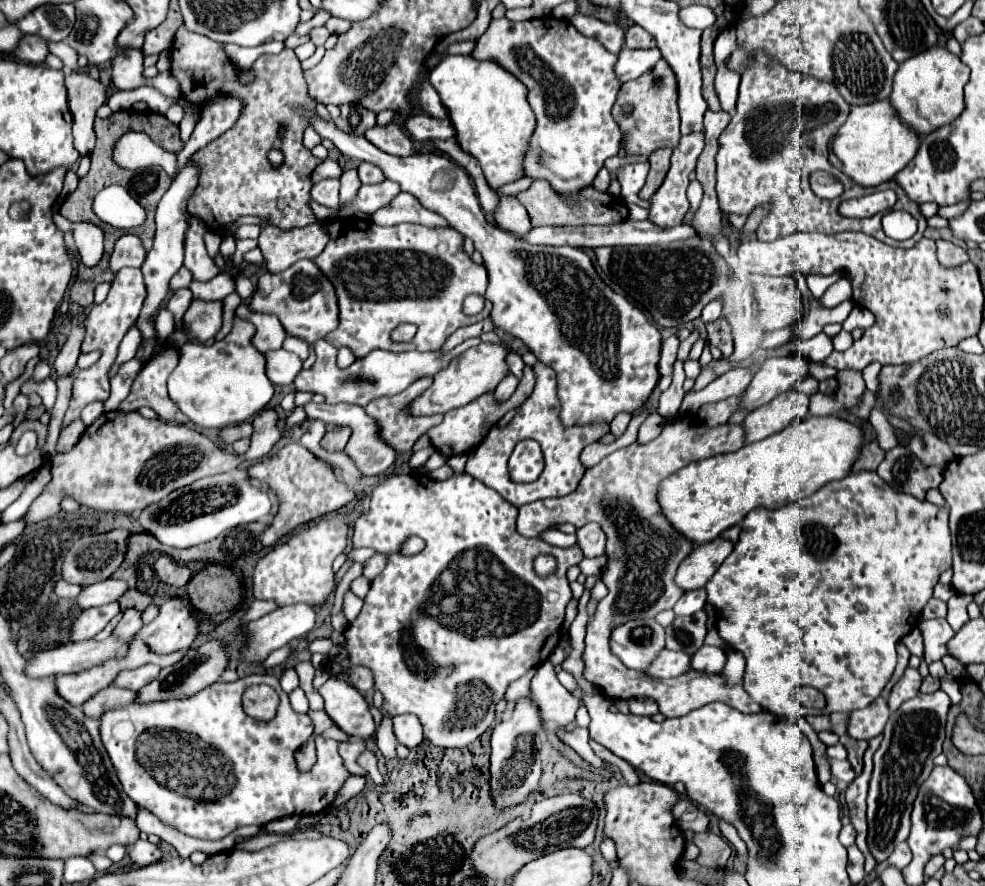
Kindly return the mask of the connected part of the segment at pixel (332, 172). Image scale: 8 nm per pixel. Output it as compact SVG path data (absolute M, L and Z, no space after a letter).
M331 159L321 161L321 163L313 169L311 181L313 181L313 183L319 183L319 181L323 181L323 179L327 179L327 177L341 177L341 167L339 167L335 161L331 161Z

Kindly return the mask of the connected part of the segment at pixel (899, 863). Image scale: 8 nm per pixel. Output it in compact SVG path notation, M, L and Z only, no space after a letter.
M903 841L903 843L899 843L897 847L893 850L893 853L888 857L885 863L889 863L889 865L895 865L897 869L903 869L909 861L911 861L911 849L909 849L909 845Z

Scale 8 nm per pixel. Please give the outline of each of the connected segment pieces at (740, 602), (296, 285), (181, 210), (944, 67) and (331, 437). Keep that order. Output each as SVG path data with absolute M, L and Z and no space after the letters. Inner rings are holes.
M859 471L859 473L849 473L847 477L839 481L829 481L823 485L819 491L813 495L789 503L779 509L753 509L743 521L741 521L741 535L737 545L733 547L731 555L719 565L715 575L707 581L705 591L707 591L707 601L715 607L717 611L717 631L719 637L735 651L741 651L747 667L745 667L745 679L743 679L743 689L765 709L771 711L779 717L787 719L799 719L805 715L829 715L835 711L857 711L867 707L871 701L879 697L887 681L891 679L897 663L897 643L917 625L923 607L927 601L933 597L933 587L939 581L939 575L951 567L953 561L953 545L951 545L951 531L949 531L949 509L947 505L939 507L929 501L919 501L907 493L891 489L879 475L877 471ZM799 685L809 685L819 689L827 705L825 709L807 709L799 701L791 699L791 693Z
M297 261L291 269L283 273L265 273L259 277L257 291L251 295L251 311L277 315L285 333L291 337L299 337L307 343L315 343L323 339L329 331L339 325L339 307L335 301L335 291L319 267L313 261Z
M187 161L185 169L173 179L169 191L163 195L159 207L157 207L157 233L155 233L155 243L153 249L147 253L145 263L141 265L143 277L145 277L145 285L147 285L147 299L145 299L145 307L141 311L141 317L137 321L143 339L151 339L155 337L155 329L153 329L153 321L157 317L157 313L163 309L163 299L169 293L169 279L181 269L183 265L183 239L185 239L185 231L187 231L187 223L185 223L185 213L187 213L187 197L191 197L193 189L195 189L195 181L197 181L195 173L195 165L191 165L191 161Z
M931 47L925 53L919 53L899 65L893 79L889 103L895 109L897 117L911 131L915 131L915 135L925 137L939 127L953 123L965 111L963 87L967 79L969 67L957 55L949 53L945 47Z
M333 429L333 431L329 431L329 433L323 437L321 447L323 447L325 451L329 451L329 453L333 453L333 451L343 451L345 445L347 445L347 441L349 441L349 435L351 435L351 433L347 433L347 429Z

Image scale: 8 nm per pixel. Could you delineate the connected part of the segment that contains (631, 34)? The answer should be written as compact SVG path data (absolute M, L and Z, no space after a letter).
M633 25L633 27L627 29L625 47L627 47L627 49L653 49L653 47L655 47L655 39L653 39L651 33L647 33L643 27Z

